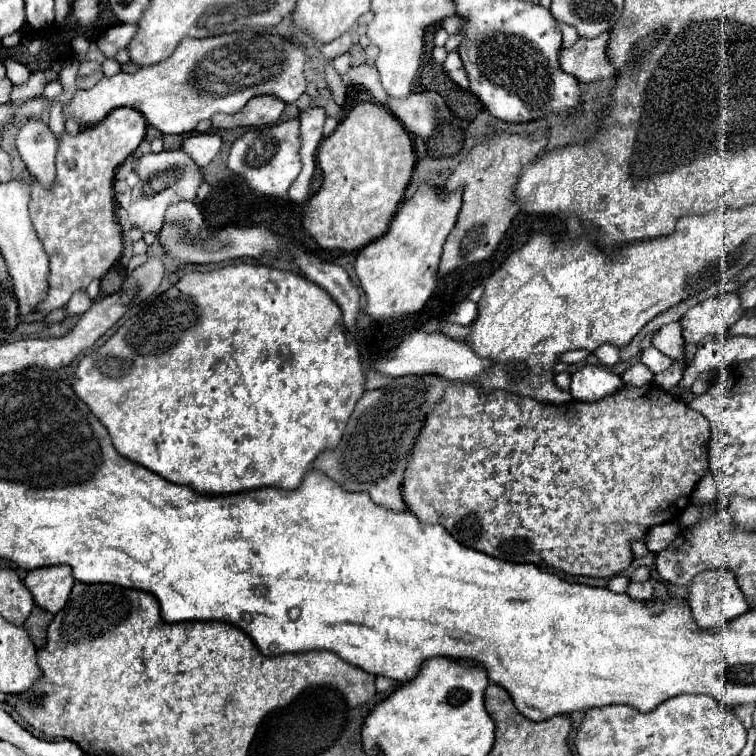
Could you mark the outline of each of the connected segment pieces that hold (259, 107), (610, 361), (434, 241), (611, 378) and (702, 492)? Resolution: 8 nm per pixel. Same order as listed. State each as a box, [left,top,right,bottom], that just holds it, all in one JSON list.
[[212,96,286,128],[594,344,620,366],[354,184,462,320],[570,366,622,402],[692,470,716,504]]

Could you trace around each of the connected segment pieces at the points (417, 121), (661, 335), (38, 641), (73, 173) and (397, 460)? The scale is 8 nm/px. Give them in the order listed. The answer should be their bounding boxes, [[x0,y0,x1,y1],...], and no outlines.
[[384,92,452,136],[652,322,686,360],[24,606,54,650],[30,108,146,312],[312,376,460,510]]

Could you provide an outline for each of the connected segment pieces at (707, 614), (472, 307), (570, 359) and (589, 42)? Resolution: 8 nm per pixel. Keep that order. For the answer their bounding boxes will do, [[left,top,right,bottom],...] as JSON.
[[688,570,750,628],[446,300,476,326],[560,350,590,364],[560,32,614,82]]

